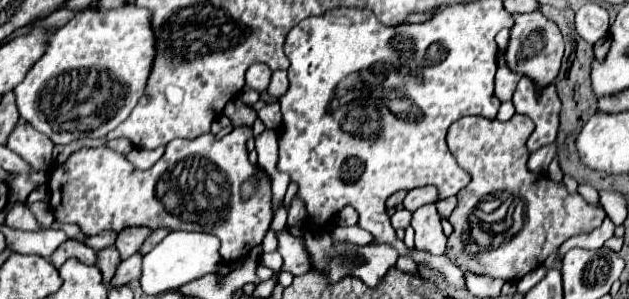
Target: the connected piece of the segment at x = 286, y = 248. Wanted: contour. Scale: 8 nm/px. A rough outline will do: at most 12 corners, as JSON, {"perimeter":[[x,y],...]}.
{"perimeter":[[277,221],[271,229],[277,237],[277,251],[283,265],[275,271],[291,275],[309,273],[309,261],[301,237],[289,235]]}

